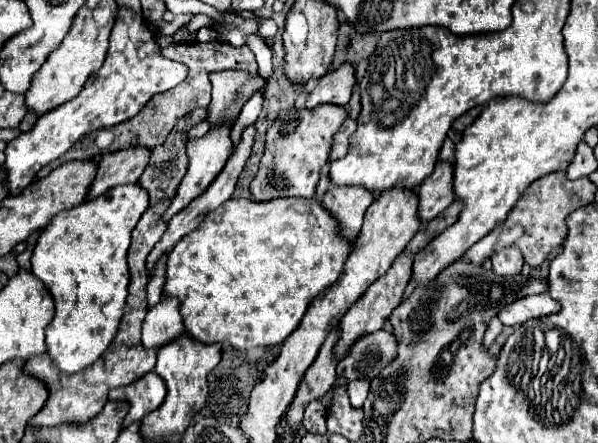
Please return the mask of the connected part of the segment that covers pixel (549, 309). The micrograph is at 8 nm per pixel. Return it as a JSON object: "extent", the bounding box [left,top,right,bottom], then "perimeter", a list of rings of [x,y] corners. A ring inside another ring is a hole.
{"extent":[497,293,559,327],"perimeter":[[[541,293],[541,295],[529,295],[517,301],[511,301],[509,305],[505,305],[505,309],[501,309],[497,317],[501,319],[503,325],[513,327],[513,325],[525,323],[527,319],[551,315],[557,311],[559,311],[559,303],[553,301],[547,293]]]}

